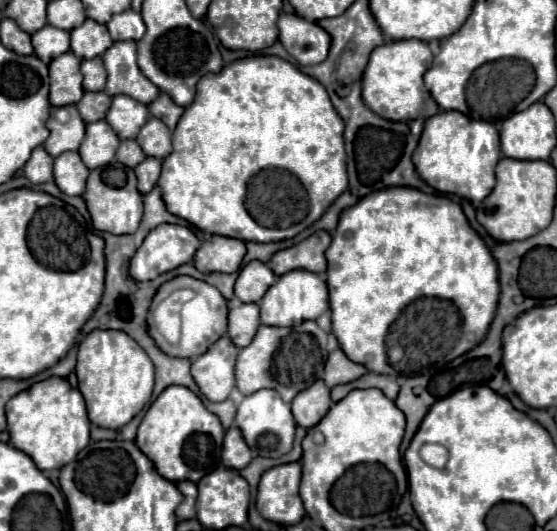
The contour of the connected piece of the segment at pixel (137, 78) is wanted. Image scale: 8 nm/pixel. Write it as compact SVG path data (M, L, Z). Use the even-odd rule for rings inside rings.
M116 41L104 55L104 67L108 73L106 93L114 95L130 95L140 103L150 105L158 95L158 87L142 75L136 63L136 41Z

